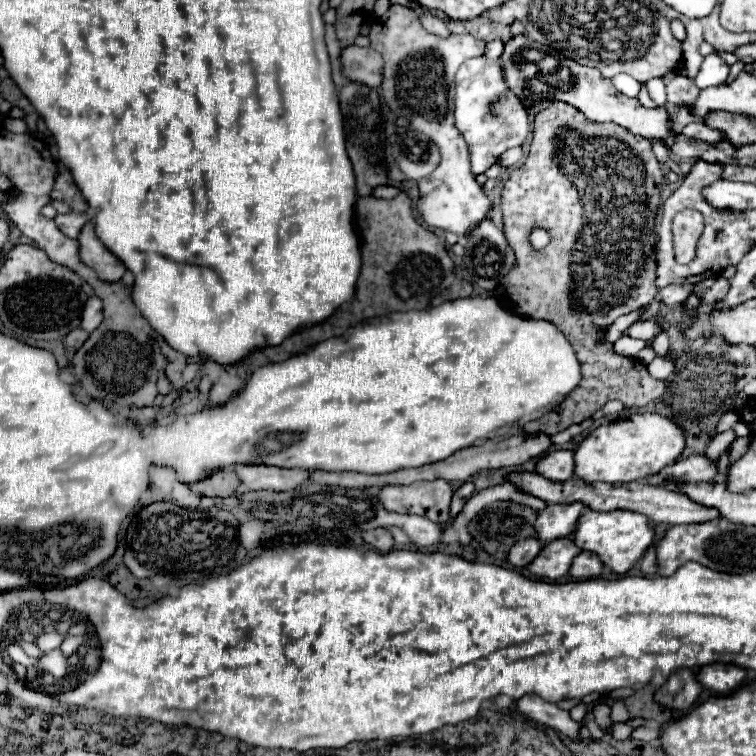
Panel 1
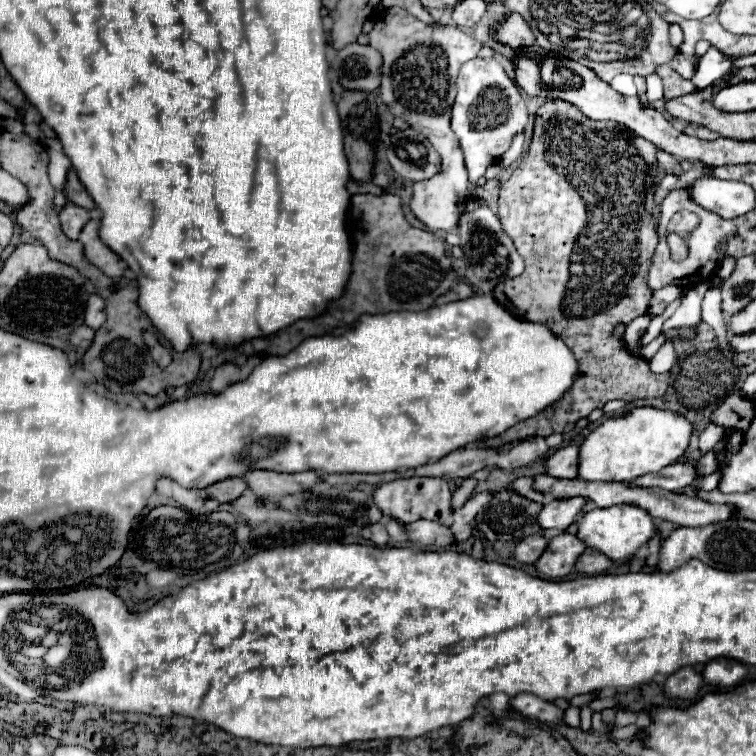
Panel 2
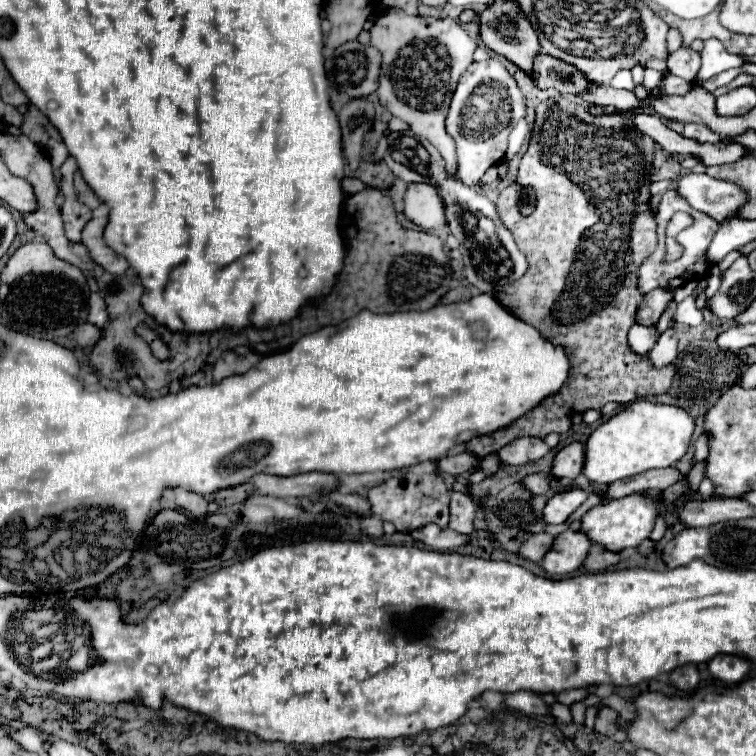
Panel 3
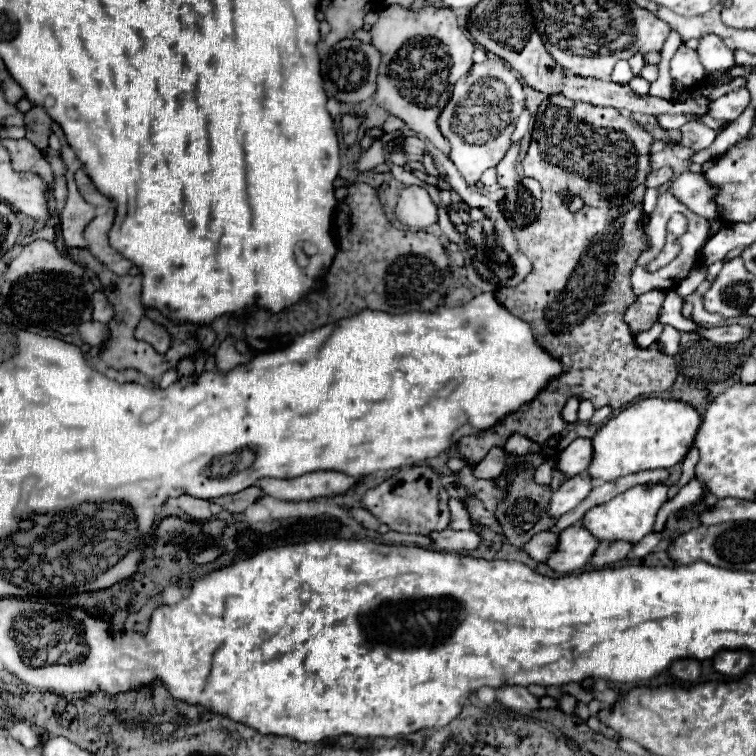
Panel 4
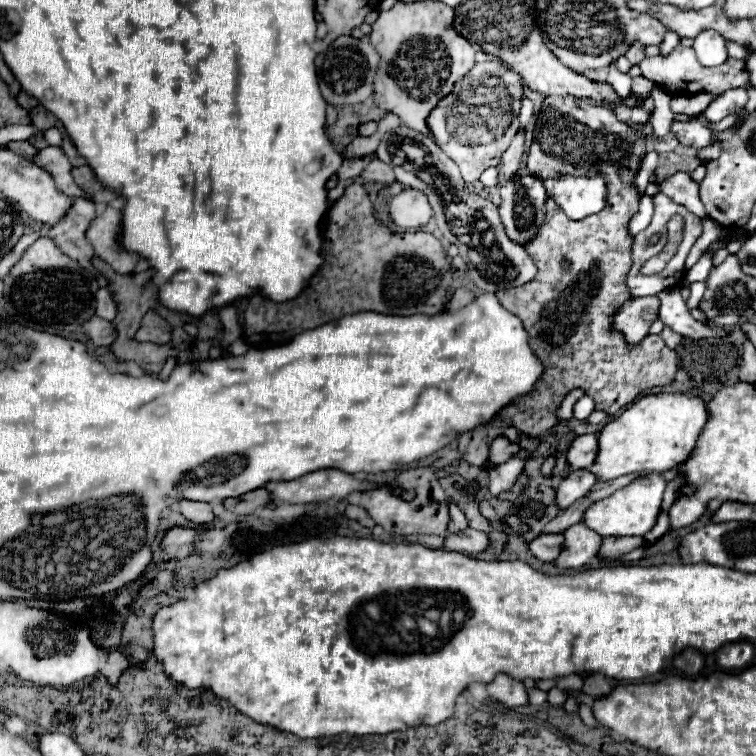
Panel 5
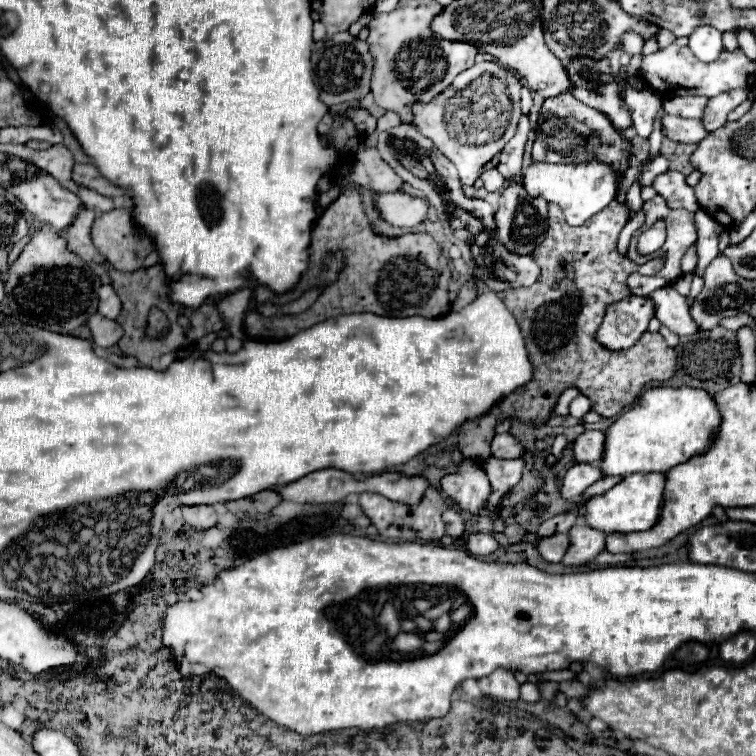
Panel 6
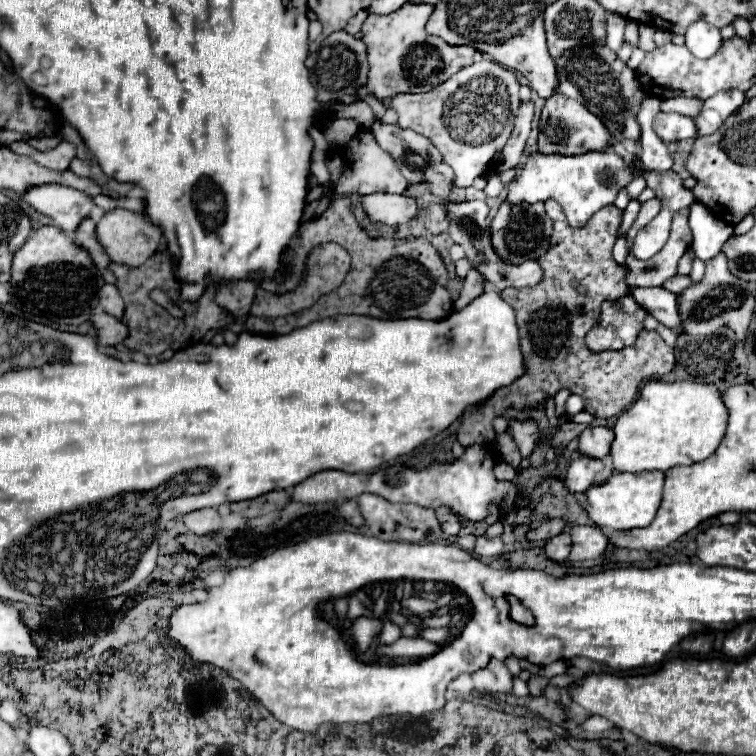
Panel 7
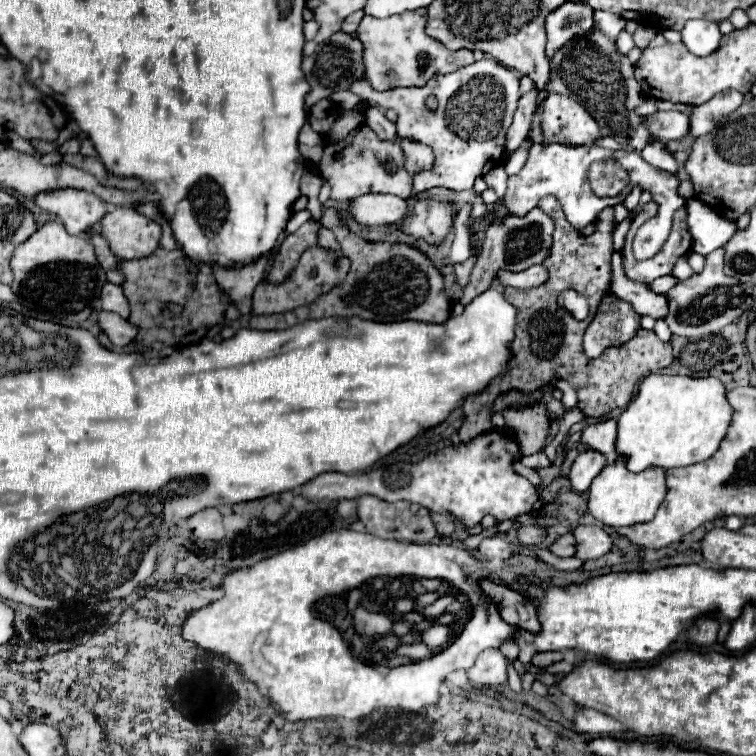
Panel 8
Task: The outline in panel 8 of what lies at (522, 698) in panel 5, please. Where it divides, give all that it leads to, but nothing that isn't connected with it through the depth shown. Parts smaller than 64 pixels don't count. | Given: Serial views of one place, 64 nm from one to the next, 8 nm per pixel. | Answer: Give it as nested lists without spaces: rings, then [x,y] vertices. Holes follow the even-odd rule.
[[[484,650],[476,664],[468,670],[468,678],[476,688],[496,688],[508,684],[506,660],[500,650]]]

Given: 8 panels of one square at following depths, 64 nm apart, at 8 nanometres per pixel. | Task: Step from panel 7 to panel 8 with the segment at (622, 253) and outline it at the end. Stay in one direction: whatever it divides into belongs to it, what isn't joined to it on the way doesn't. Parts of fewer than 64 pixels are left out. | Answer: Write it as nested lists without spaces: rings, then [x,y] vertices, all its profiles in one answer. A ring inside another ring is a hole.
[[[612,252],[614,260],[614,280],[612,280],[612,294],[632,304],[638,314],[648,314],[656,320],[664,320],[668,316],[668,298],[664,294],[652,292],[648,286],[638,286],[638,282],[630,282],[624,276],[622,268],[622,252]]]

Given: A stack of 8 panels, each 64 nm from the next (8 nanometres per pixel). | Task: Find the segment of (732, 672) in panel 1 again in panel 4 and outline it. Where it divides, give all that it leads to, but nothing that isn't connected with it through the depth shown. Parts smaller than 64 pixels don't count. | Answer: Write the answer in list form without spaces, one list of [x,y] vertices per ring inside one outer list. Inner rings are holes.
[[[722,650],[712,658],[712,668],[728,678],[742,676],[750,668],[750,652],[746,650]]]

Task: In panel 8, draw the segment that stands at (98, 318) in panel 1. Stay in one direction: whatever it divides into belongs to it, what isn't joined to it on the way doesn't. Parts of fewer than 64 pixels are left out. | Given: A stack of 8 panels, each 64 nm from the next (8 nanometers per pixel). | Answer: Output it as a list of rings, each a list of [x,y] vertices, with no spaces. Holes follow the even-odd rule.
[[[104,284],[100,300],[102,300],[102,310],[106,310],[106,312],[114,312],[122,318],[126,318],[130,314],[128,300],[122,294],[122,288],[116,286],[116,284]]]

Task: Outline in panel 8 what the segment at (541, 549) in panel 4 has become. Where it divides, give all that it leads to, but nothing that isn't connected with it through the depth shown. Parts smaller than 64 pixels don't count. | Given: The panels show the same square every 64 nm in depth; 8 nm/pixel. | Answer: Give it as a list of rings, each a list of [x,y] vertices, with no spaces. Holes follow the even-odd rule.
[[[564,534],[564,536],[560,536],[548,550],[550,550],[554,556],[570,558],[570,556],[576,552],[576,540],[574,540],[572,534]]]

